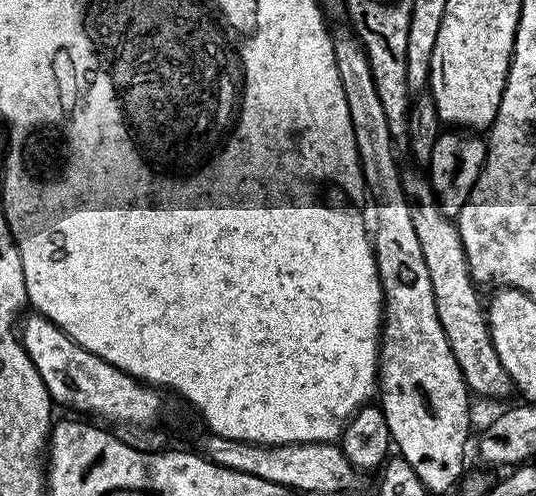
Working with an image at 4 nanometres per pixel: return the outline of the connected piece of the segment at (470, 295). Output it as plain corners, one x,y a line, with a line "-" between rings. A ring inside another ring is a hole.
413,170
403,171
403,188
409,201
409,217
413,217
413,229
421,244
421,254
425,257
425,266
429,268
433,305
437,305
437,321
441,321
441,329
445,329
445,341
449,341
449,349
453,349
453,357
472,396
506,400
506,395
512,394
513,384
491,340
485,303
479,300
480,290
471,279
461,233
452,216
446,215
441,209
435,190
431,188
430,178
422,170

